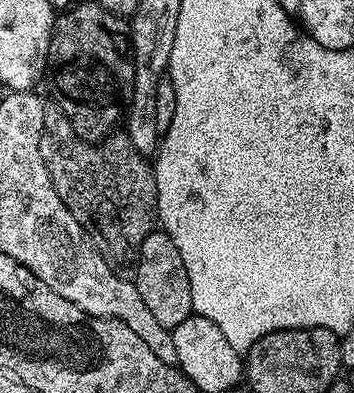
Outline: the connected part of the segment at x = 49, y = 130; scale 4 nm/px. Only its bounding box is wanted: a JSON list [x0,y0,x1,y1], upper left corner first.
[40,103,158,271]

